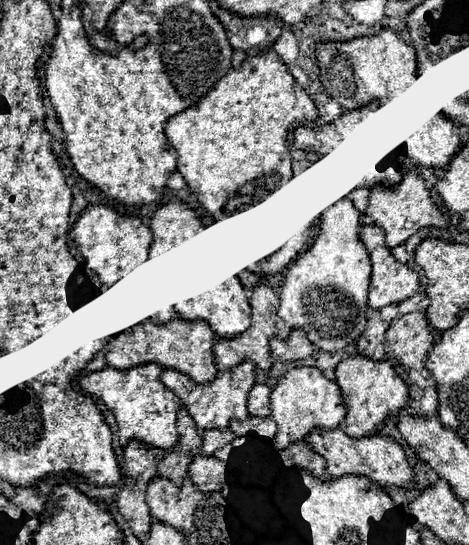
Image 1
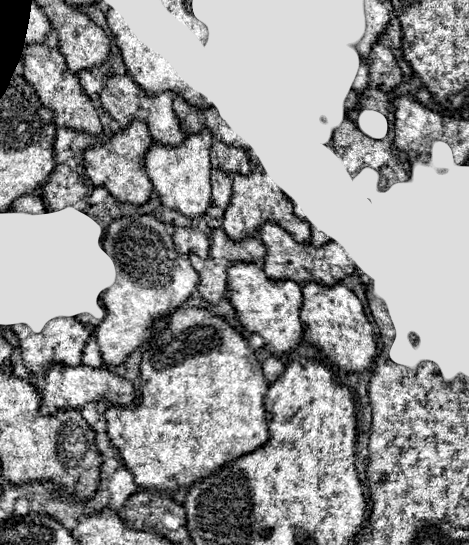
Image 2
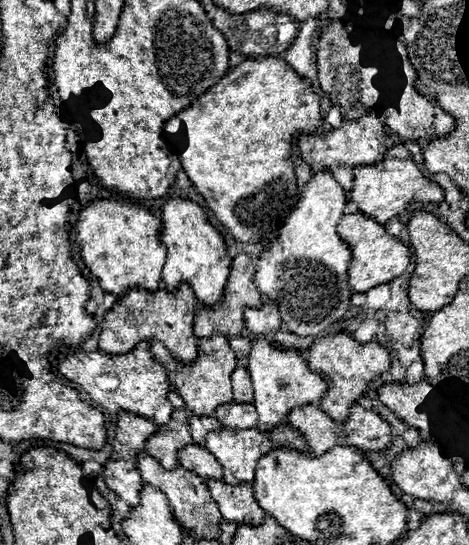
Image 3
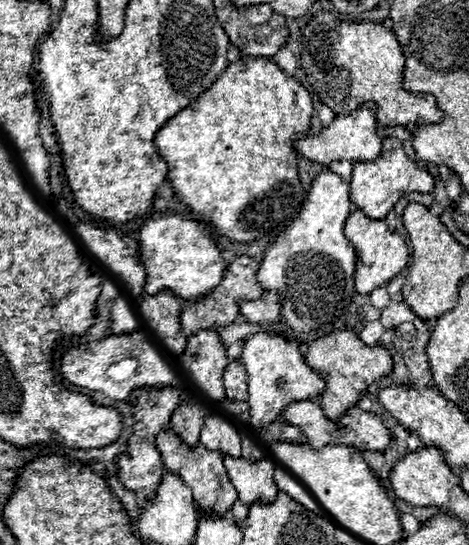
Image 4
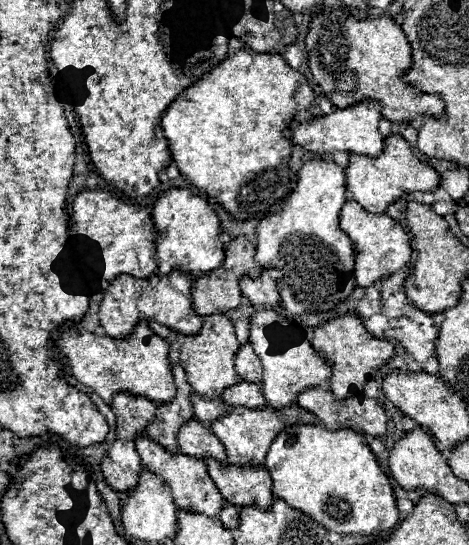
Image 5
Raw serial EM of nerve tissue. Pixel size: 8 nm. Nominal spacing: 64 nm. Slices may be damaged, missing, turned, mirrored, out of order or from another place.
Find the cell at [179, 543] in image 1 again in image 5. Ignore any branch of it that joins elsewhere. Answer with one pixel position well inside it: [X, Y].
[149, 513]

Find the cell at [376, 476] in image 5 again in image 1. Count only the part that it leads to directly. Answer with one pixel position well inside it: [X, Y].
[352, 521]

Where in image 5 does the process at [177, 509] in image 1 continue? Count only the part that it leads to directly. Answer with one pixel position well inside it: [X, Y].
[193, 490]

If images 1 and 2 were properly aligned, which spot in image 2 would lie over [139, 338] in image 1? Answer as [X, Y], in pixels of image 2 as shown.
[333, 263]

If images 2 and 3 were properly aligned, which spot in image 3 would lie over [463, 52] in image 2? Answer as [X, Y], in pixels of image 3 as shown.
[44, 507]

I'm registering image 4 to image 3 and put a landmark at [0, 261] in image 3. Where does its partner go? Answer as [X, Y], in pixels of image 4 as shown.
[1, 271]

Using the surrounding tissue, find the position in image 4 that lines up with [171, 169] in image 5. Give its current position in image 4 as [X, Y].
[161, 187]

